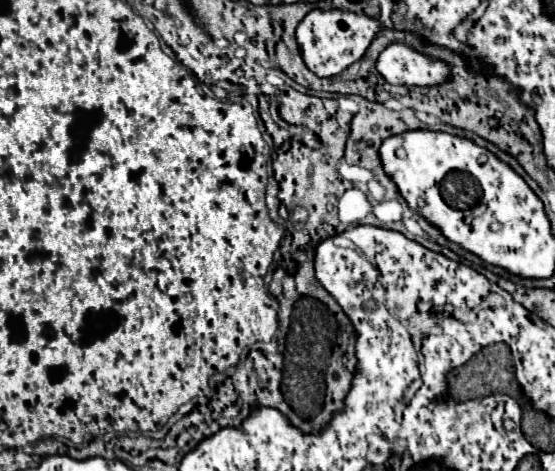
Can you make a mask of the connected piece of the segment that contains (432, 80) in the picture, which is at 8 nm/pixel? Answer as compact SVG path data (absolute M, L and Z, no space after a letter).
M405 44L387 46L377 60L379 74L391 84L433 86L449 80L449 66L417 54Z

